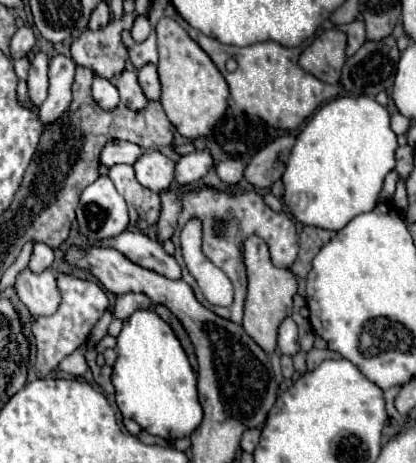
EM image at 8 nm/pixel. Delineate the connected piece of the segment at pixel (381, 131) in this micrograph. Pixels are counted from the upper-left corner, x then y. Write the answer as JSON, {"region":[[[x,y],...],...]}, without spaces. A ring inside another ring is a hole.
{"region":[[[337,97],[323,107],[307,121],[299,131],[297,141],[291,149],[285,173],[283,173],[283,203],[287,211],[301,221],[303,225],[339,231],[355,215],[371,211],[377,205],[379,191],[383,187],[385,175],[395,169],[395,149],[397,137],[389,127],[389,113],[371,97]]]}

